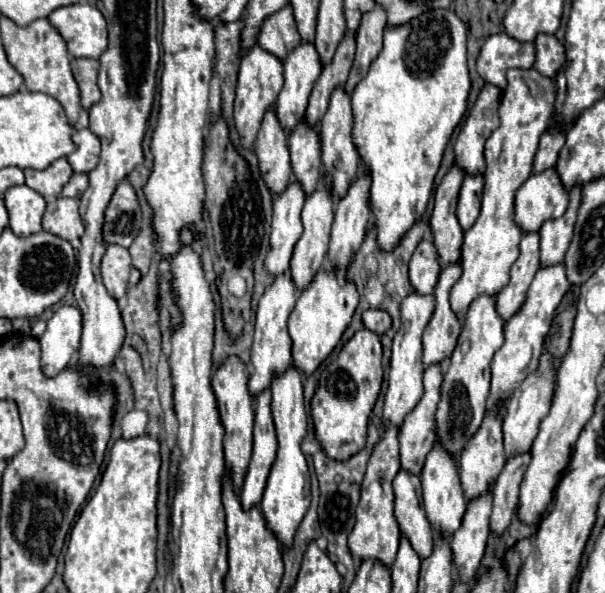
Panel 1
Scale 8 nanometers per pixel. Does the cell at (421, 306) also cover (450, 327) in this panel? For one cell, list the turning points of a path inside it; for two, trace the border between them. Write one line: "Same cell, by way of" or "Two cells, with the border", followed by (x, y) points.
Two cells, with the border (425, 369), (422, 364), (422, 336), (435, 310), (435, 298), (433, 295)

